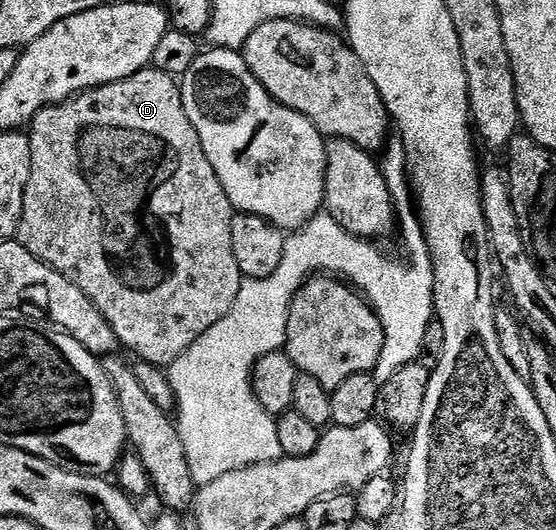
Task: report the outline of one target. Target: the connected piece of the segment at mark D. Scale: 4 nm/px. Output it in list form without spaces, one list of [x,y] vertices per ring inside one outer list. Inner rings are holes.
[[[147,69],[136,73],[132,77],[128,77],[124,81],[116,81],[103,87],[94,87],[91,91],[81,91],[80,94],[73,95],[71,99],[66,99],[63,103],[54,103],[51,107],[45,107],[42,111],[39,111],[29,124],[28,134],[30,136],[30,144],[32,145],[32,173],[28,177],[28,185],[24,189],[24,205],[22,206],[22,216],[20,217],[20,225],[18,226],[18,234],[16,236],[17,242],[21,243],[24,249],[28,249],[28,253],[32,253],[39,261],[48,264],[52,269],[56,269],[64,278],[72,281],[72,285],[76,285],[87,295],[92,301],[92,305],[96,305],[96,309],[100,311],[104,321],[108,323],[112,333],[116,335],[119,344],[123,348],[127,347],[134,354],[134,357],[150,363],[152,367],[169,368],[171,363],[175,363],[194,344],[196,337],[208,333],[208,329],[212,329],[212,325],[216,325],[216,321],[223,319],[232,309],[232,305],[236,305],[236,297],[240,293],[244,282],[240,265],[236,265],[236,253],[232,253],[232,221],[236,212],[233,205],[228,201],[228,193],[224,193],[224,185],[220,185],[220,177],[216,177],[216,169],[212,169],[212,165],[204,153],[204,145],[200,141],[192,121],[188,121],[188,113],[184,109],[182,88],[179,80],[168,73]]]

